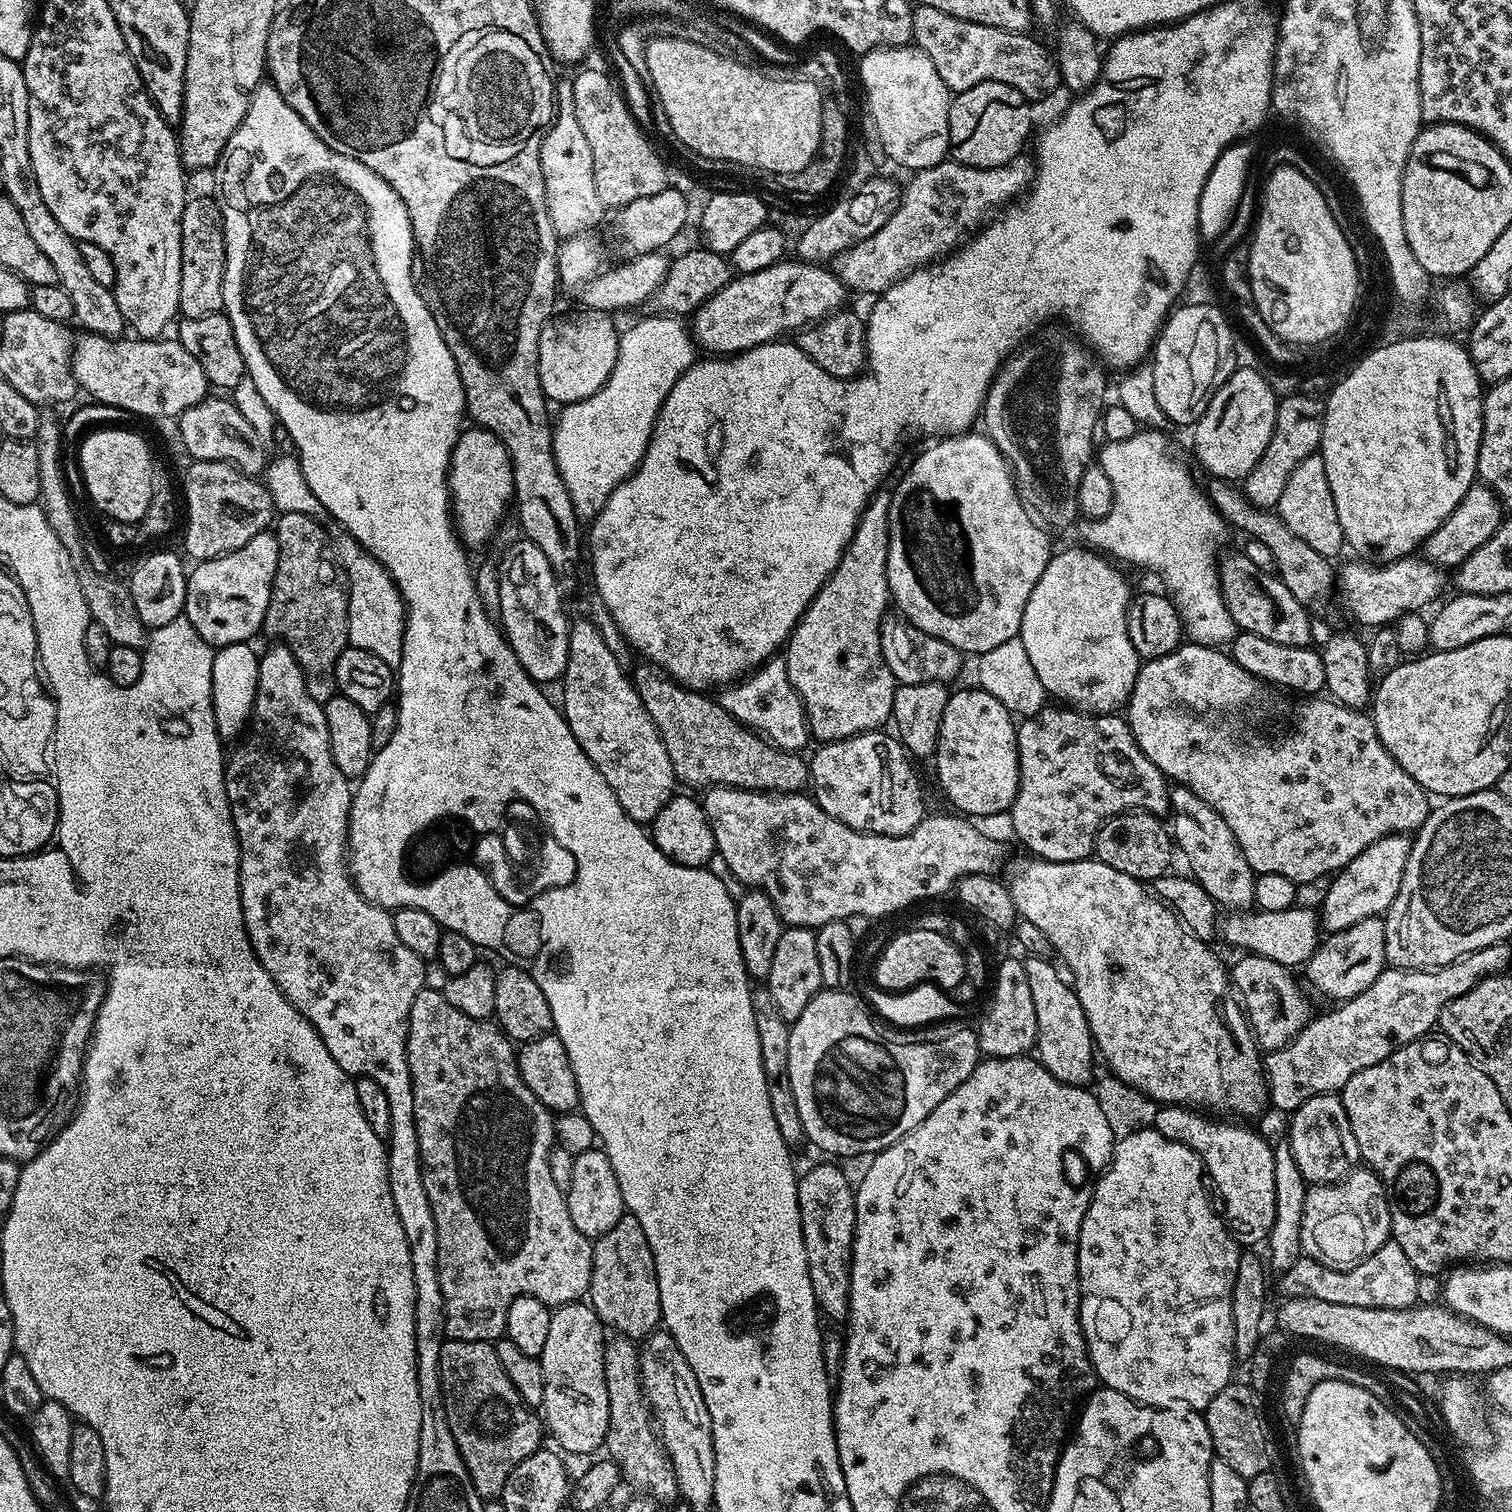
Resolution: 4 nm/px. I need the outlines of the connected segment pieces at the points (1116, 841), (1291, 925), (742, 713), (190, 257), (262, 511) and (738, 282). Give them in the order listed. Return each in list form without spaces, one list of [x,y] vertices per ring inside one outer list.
[[[1133,810],[1121,812],[1104,821],[1096,835],[1094,856],[1095,859],[1106,862],[1106,866],[1114,866],[1114,870],[1122,870],[1122,874],[1130,874],[1130,878],[1151,882],[1169,871],[1168,863],[1172,860],[1172,852],[1174,856],[1174,841],[1165,821],[1150,812]]]
[[[1297,906],[1286,910],[1262,912],[1259,910],[1236,910],[1225,915],[1219,925],[1218,932],[1228,944],[1236,948],[1244,948],[1245,953],[1254,956],[1265,956],[1284,967],[1295,969],[1308,963],[1308,959],[1316,952],[1322,939],[1320,917],[1313,909],[1304,909]]]
[[[777,654],[771,660],[765,660],[759,668],[748,673],[739,682],[733,683],[731,686],[725,687],[719,693],[718,699],[720,705],[727,710],[745,728],[751,728],[753,732],[764,737],[768,743],[776,748],[781,748],[783,752],[799,753],[800,748],[804,748],[810,741],[810,733],[808,730],[808,715],[804,712],[804,703],[799,694],[794,690],[794,686],[790,682],[790,674],[788,667],[784,661],[784,656]]]
[[[200,196],[189,199],[182,214],[182,282],[180,283],[181,317],[193,320],[221,311],[224,306],[222,282],[224,281],[224,223],[220,206],[215,199]]]
[[[197,460],[190,466],[184,476],[187,518],[183,551],[192,561],[232,552],[273,523],[276,514],[273,500],[259,479],[248,477],[220,460]]]
[[[785,258],[774,266],[766,266],[766,270],[758,270],[754,274],[736,274],[728,281],[718,294],[714,294],[690,316],[692,339],[708,354],[735,354],[747,348],[756,348],[760,344],[771,344],[779,341],[783,332],[795,333],[815,325],[826,316],[839,312],[845,307],[844,283],[827,267],[816,262],[805,262],[799,258]]]

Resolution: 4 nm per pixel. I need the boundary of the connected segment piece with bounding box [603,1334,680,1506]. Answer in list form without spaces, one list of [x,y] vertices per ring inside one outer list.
[[[613,1335],[604,1345],[604,1370],[606,1394],[610,1394],[610,1422],[603,1443],[603,1447],[608,1448],[607,1455],[618,1466],[621,1481],[629,1484],[633,1493],[654,1498],[660,1506],[675,1505],[680,1494],[678,1480],[668,1451],[660,1442],[652,1409],[640,1385],[640,1353],[637,1345],[625,1336]]]

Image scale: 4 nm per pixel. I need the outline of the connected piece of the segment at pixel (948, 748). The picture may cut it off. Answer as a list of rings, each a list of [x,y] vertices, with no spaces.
[[[979,686],[973,688],[964,688],[961,692],[953,691],[946,702],[946,714],[942,714],[942,726],[938,734],[938,742],[934,753],[936,760],[936,776],[940,779],[940,788],[948,795],[948,800],[953,804],[957,813],[963,814],[968,818],[977,818],[976,816],[996,816],[999,812],[1007,813],[1011,809],[1014,798],[1018,794],[1018,782],[1020,781],[1020,763],[1018,762],[1018,742],[1016,741],[1016,730],[1018,724],[1009,710],[998,701],[997,698],[988,692],[985,692]]]

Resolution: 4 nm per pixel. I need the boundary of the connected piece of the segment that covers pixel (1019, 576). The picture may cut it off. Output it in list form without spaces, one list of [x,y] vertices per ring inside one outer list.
[[[969,430],[963,434],[952,434],[947,438],[940,438],[929,443],[932,445],[909,466],[908,473],[900,480],[900,485],[894,488],[890,506],[888,591],[891,599],[894,601],[895,607],[896,604],[900,607],[897,608],[899,615],[906,617],[914,626],[918,626],[918,630],[954,646],[962,654],[968,654],[968,652],[983,654],[996,646],[1001,646],[1002,642],[1019,637],[1026,602],[1030,602],[1030,594],[1034,590],[1034,586],[1038,586],[1038,578],[1042,578],[1042,570],[1046,570],[1049,560],[1054,555],[1054,547],[1052,548],[1051,542],[1048,541],[1047,534],[1049,535],[1049,533],[1041,527],[1037,517],[1020,499],[1012,469],[1005,462],[1004,455],[1000,453],[998,446],[994,446],[994,442],[988,439],[987,435],[977,432]]]

